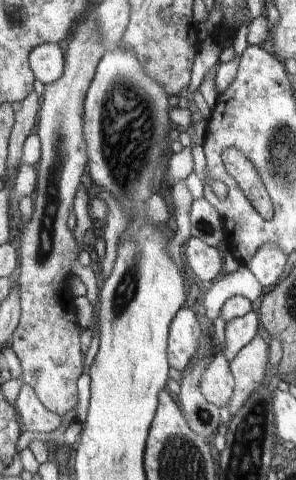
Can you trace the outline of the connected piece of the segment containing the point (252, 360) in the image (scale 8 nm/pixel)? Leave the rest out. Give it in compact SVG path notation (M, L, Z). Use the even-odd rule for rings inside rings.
M259 334L246 344L230 362L230 369L234 378L234 389L229 400L228 410L236 415L249 396L268 381L265 368L268 363L269 347Z

